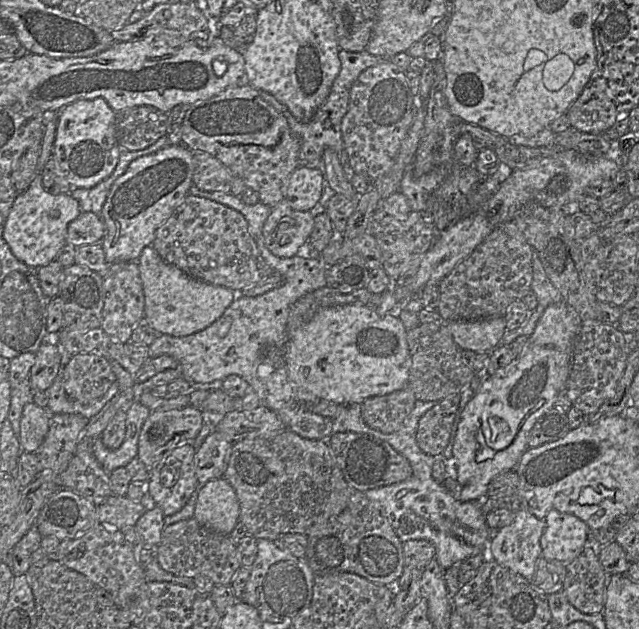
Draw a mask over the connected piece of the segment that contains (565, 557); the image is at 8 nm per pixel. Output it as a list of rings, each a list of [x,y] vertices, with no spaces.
[[[550,510],[543,520],[545,528],[540,537],[540,547],[541,556],[545,559],[566,565],[572,562],[589,545],[589,528],[584,521],[575,515]]]

